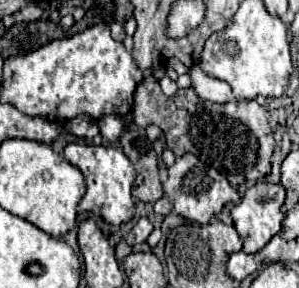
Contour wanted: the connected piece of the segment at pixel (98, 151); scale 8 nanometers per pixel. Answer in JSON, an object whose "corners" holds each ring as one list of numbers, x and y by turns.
{"corners":[[69,143,63,151,65,159,81,169,87,183,87,193,81,199,81,209,91,211,99,217,103,217,111,225,127,223,135,213,135,201,131,197,133,179,135,179,135,167,129,163,125,153,119,147,111,145,81,145,81,143]]}

